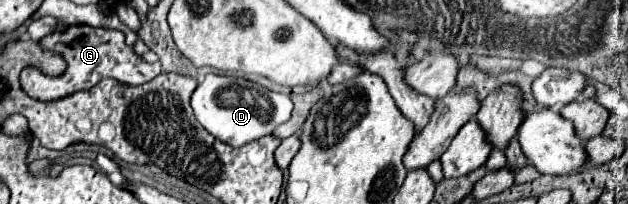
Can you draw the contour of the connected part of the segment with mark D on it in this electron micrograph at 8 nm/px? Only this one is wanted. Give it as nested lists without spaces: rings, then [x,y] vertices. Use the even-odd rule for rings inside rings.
[[[207,74],[191,96],[191,108],[195,112],[197,122],[209,134],[229,146],[243,146],[273,134],[273,130],[291,116],[293,102],[287,94],[271,92],[245,78]]]

